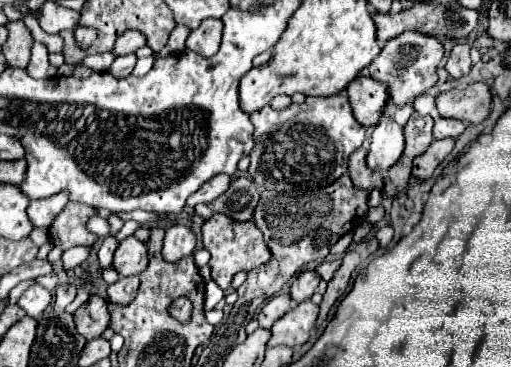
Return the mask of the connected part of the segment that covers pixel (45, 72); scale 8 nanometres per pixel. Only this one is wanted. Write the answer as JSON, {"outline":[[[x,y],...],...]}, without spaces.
{"outline":[[[36,42],[32,46],[32,58],[30,58],[30,64],[28,64],[26,72],[34,78],[52,78],[52,76],[56,76],[58,70],[48,64],[48,50],[42,42]]]}

